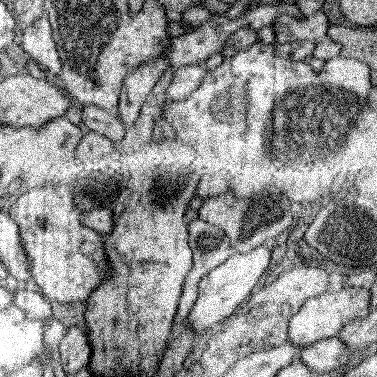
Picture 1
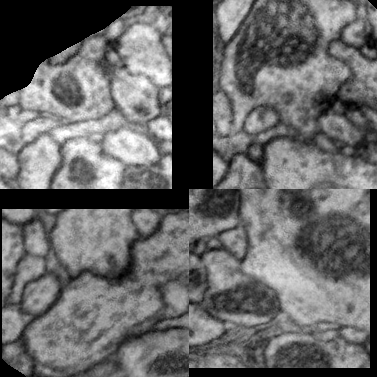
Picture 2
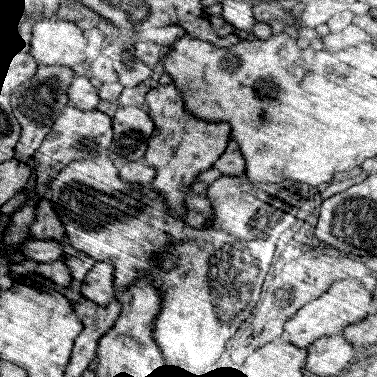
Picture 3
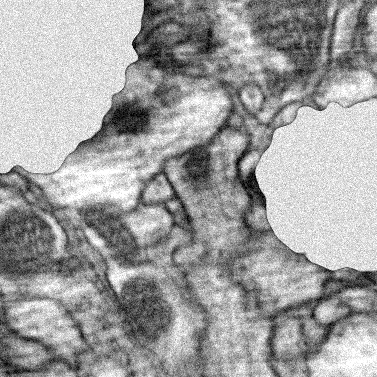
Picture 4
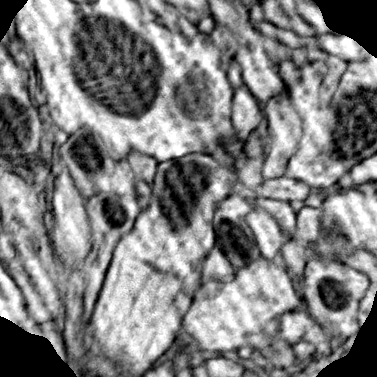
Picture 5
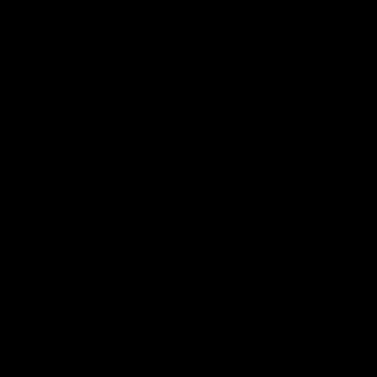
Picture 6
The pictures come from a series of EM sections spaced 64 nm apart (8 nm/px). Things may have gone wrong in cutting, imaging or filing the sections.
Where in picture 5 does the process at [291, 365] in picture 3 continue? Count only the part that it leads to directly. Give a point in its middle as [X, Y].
[3, 309]

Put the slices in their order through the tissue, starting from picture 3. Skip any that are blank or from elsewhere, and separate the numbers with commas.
3, 4, 2, 1, 5

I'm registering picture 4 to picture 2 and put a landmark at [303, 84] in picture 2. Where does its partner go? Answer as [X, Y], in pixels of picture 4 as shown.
[245, 42]

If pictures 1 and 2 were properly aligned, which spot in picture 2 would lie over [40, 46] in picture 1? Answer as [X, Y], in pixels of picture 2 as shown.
[227, 17]

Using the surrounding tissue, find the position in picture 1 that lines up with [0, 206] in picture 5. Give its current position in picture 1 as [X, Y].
[305, 302]

